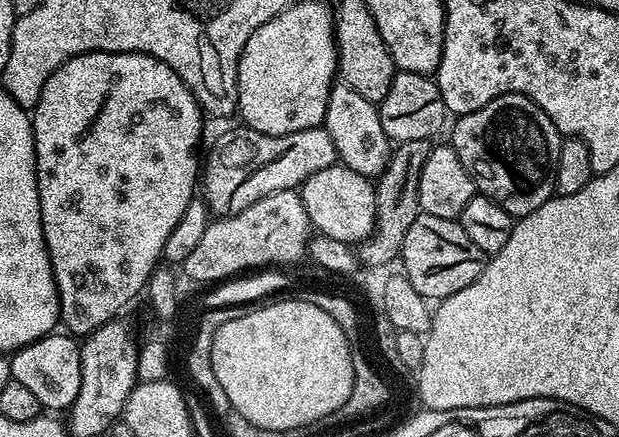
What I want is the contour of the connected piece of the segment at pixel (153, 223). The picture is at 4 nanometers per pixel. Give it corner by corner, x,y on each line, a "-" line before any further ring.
83,52
69,58
45,82
41,98
35,103
31,116
31,129
35,132
35,169
37,170
37,190
41,202
41,222
47,243
47,253
51,259
51,269
55,275
55,285
59,291
59,319
62,327
76,337
85,338
105,322
116,319
119,312
135,295
142,293
156,265
160,263
165,241
173,234
173,226
181,222
185,206
196,199
197,185
201,180
201,152
199,139
203,136
205,113
199,101
177,78
165,62
147,56
144,52

